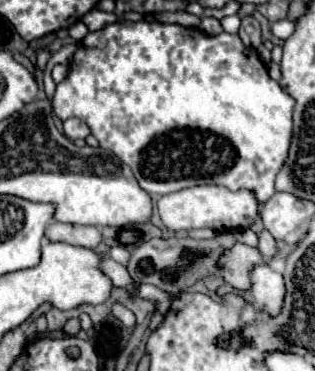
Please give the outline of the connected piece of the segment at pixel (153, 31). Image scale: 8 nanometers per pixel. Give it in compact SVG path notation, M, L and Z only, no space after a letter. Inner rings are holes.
M116 20L114 24L106 24L102 30L90 32L84 40L76 44L76 52L70 60L70 72L68 76L56 86L56 94L52 98L54 104L54 114L60 120L68 118L80 118L88 124L92 136L100 142L100 148L110 150L114 156L118 156L122 162L126 162L134 178L138 180L140 188L148 192L150 196L164 196L170 192L178 192L182 188L190 188L196 184L218 184L226 186L228 190L250 190L258 202L266 202L276 190L274 190L274 178L280 172L286 156L288 156L288 146L292 138L292 108L294 108L294 98L288 96L276 80L268 76L268 70L264 62L260 60L256 50L250 50L244 46L238 34L216 34L208 36L206 32L198 28L184 28L180 24L162 24L162 22L130 22L130 20Z

